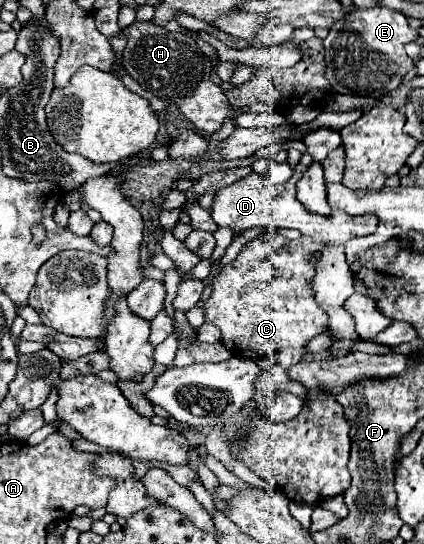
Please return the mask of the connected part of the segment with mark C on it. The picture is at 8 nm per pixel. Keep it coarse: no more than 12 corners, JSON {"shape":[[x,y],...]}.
{"shape":[[276,231],[222,267],[206,323],[236,357],[304,349],[328,327],[306,261]]}

